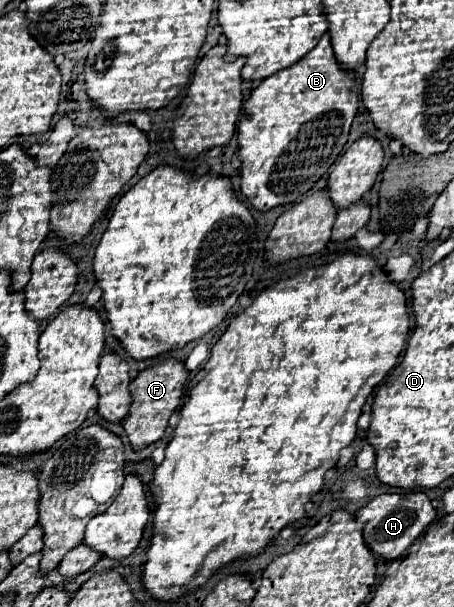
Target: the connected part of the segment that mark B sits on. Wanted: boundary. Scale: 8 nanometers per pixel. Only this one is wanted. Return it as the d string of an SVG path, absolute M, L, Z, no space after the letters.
M327 33L321 37L317 47L311 49L297 65L261 81L261 85L255 87L251 97L245 101L243 115L237 127L237 155L243 163L241 193L247 197L247 201L261 213L267 213L279 205L297 203L339 159L347 143L353 117L357 115L357 107L359 93L353 75L341 69L341 65L337 63Z

